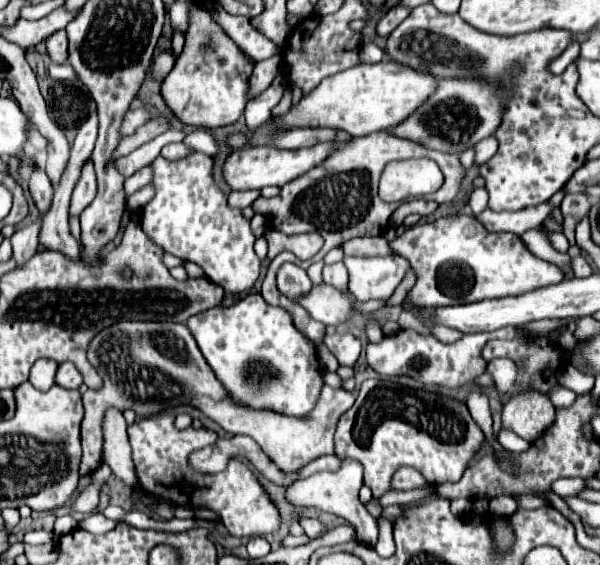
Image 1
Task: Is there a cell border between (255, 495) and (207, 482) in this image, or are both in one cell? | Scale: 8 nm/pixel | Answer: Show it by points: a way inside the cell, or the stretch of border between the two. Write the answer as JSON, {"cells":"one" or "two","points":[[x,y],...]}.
{"cells":"one","points":[[244,500],[226,490]]}

